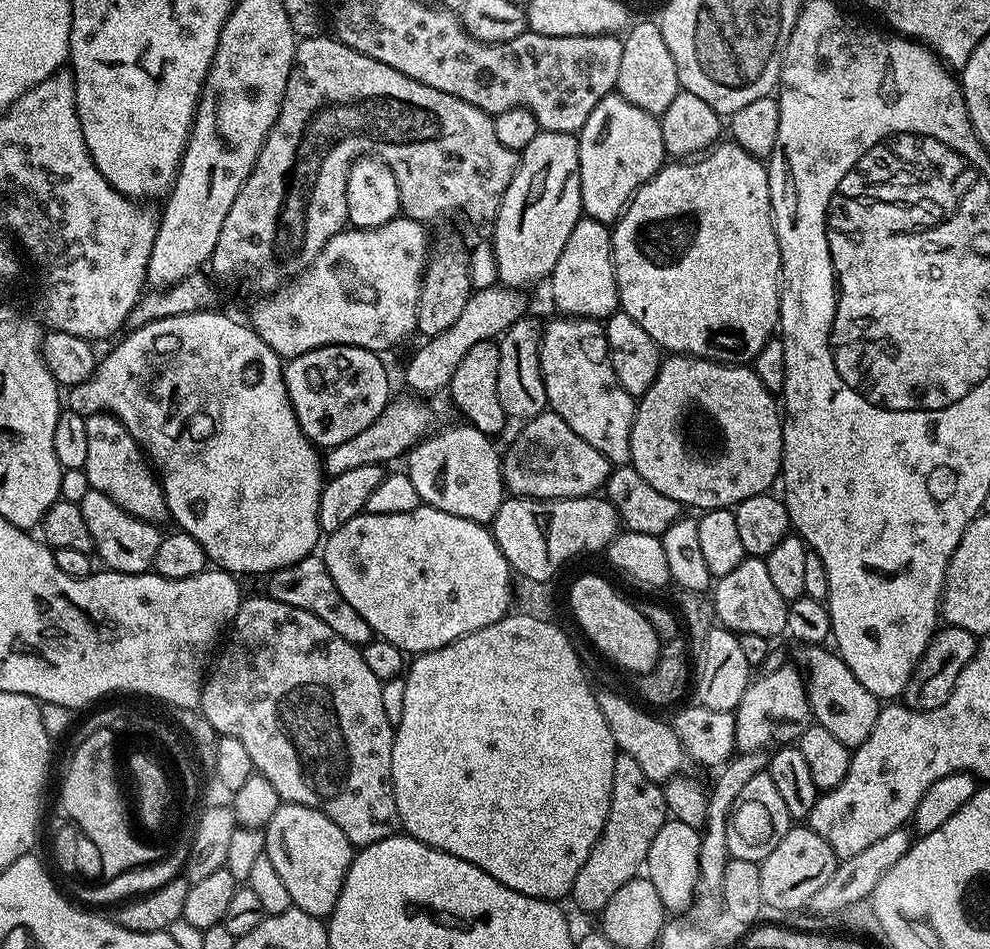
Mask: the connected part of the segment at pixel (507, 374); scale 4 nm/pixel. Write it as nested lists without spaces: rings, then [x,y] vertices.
[[[525,314],[507,328],[498,343],[498,402],[502,402],[505,417],[519,422],[533,420],[548,408],[548,395],[540,369],[541,321],[531,320]]]

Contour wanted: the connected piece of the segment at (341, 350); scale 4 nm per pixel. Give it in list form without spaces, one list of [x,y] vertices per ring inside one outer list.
[[[331,344],[325,348],[315,348],[301,356],[291,357],[283,365],[284,384],[289,402],[296,415],[297,424],[311,444],[317,449],[327,450],[354,438],[354,434],[366,430],[382,414],[388,404],[388,372],[379,355],[365,348],[355,348],[349,344]]]

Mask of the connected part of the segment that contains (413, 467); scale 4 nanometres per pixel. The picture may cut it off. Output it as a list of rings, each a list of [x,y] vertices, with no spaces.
[[[467,422],[433,431],[406,453],[406,471],[427,507],[491,525],[506,498],[502,456],[493,441]]]

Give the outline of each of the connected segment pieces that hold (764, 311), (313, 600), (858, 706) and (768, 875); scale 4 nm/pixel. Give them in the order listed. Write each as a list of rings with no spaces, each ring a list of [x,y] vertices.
[[[725,142],[717,143],[707,154],[690,162],[668,162],[659,168],[649,180],[638,189],[628,207],[624,209],[619,220],[615,221],[612,233],[612,265],[616,271],[616,285],[620,295],[620,308],[661,349],[681,356],[700,356],[704,360],[716,360],[719,364],[751,365],[756,355],[766,346],[766,342],[773,339],[780,322],[780,247],[776,241],[776,227],[772,224],[774,205],[772,203],[773,191],[768,182],[768,169],[764,160],[756,160],[746,154],[738,145]]]
[[[319,555],[307,556],[294,562],[293,565],[278,569],[271,573],[266,581],[268,581],[267,595],[274,597],[278,602],[298,606],[302,610],[322,618],[322,622],[326,622],[326,626],[330,626],[330,630],[334,630],[334,634],[346,638],[346,642],[363,646],[373,639],[374,633],[369,628],[366,618],[362,618],[362,614],[358,614],[358,610],[354,610],[354,606],[350,606],[350,602],[346,602],[346,598],[342,598],[342,594],[338,594],[338,590],[334,586],[334,578],[330,578],[323,559]]]
[[[808,646],[798,661],[803,675],[806,677],[806,691],[810,716],[815,723],[826,726],[838,742],[842,742],[849,750],[855,750],[870,738],[870,730],[874,730],[874,722],[878,722],[882,704],[876,699],[858,678],[846,666],[846,662],[835,651],[824,646]]]
[[[807,826],[789,827],[788,833],[770,850],[765,860],[761,860],[762,898],[769,909],[777,908],[780,912],[792,912],[795,908],[804,908],[830,882],[834,874],[838,858],[834,850],[830,850],[830,842]]]

